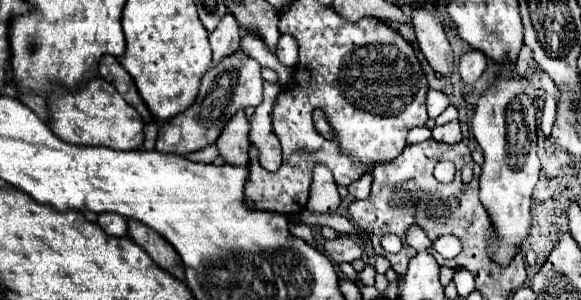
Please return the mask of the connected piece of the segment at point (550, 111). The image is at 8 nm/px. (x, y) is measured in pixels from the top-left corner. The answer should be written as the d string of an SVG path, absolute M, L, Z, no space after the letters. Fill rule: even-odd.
M546 96L545 104L543 107L543 115L541 115L541 131L543 131L545 135L549 135L549 133L551 133L551 127L553 127L556 114L557 114L556 100L551 96Z

